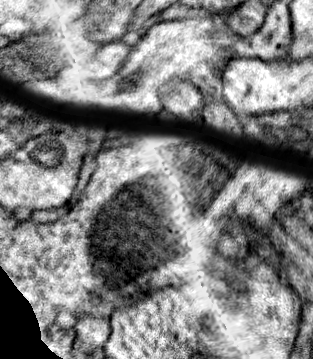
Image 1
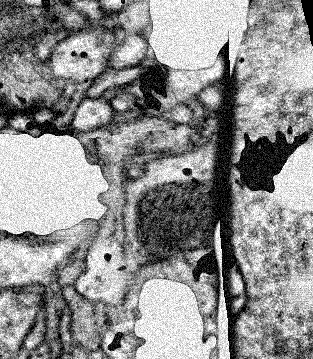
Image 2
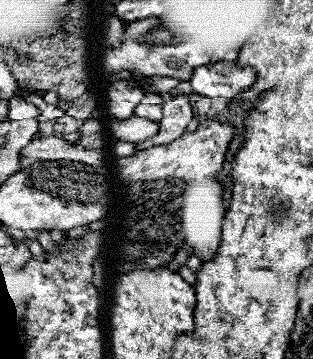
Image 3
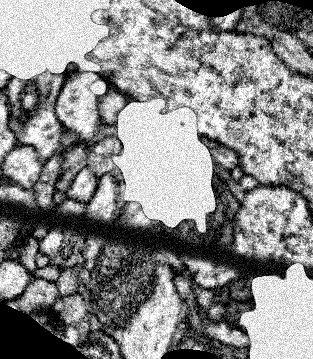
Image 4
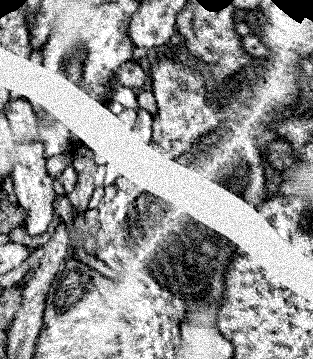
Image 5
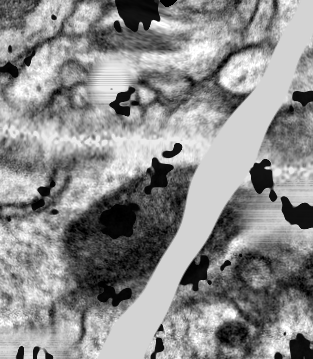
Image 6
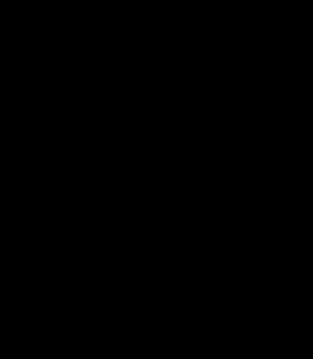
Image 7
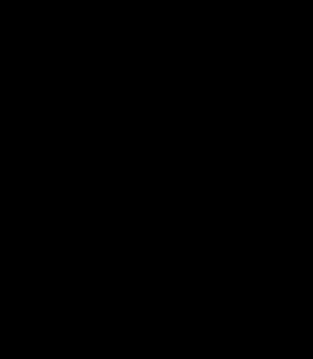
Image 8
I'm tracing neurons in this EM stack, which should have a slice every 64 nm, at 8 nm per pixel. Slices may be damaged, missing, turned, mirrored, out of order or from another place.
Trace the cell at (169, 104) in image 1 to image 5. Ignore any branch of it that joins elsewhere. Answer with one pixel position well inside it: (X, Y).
(132, 74)

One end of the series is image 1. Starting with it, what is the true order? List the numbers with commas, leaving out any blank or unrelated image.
1, 6, 5, 3, 4, 2

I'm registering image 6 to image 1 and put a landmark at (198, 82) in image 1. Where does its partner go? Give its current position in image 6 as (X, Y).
(192, 75)

